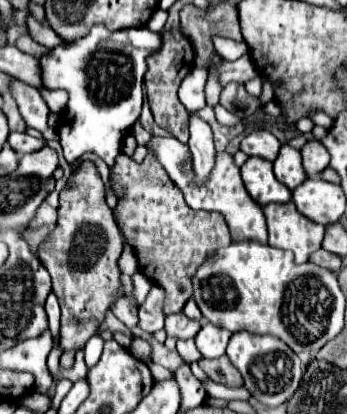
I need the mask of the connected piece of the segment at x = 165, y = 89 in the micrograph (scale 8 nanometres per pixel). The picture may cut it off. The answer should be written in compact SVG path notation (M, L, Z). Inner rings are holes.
M171 29L171 31L163 31L163 47L153 53L147 59L147 73L145 73L145 87L147 87L147 101L151 107L151 113L155 117L155 123L163 129L167 129L173 137L177 137L181 143L187 143L189 133L187 133L187 121L189 121L189 113L187 109L181 105L181 101L177 99L177 89L183 81L183 77L189 73L189 69L193 67L193 59L195 59L195 51L191 47L191 43L179 33L179 29Z

